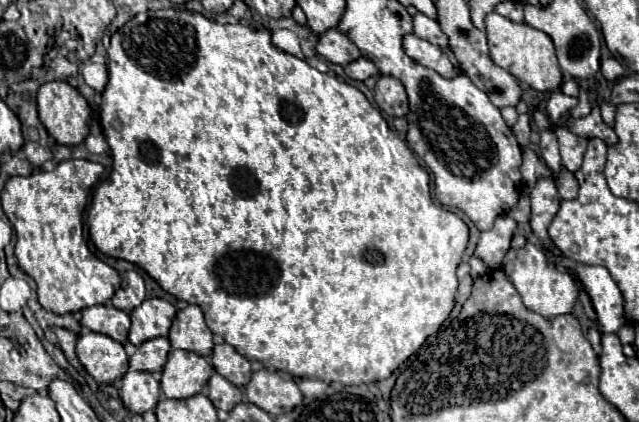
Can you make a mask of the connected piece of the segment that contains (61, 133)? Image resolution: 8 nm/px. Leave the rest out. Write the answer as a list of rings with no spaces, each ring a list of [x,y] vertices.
[[[51,81],[41,85],[37,93],[37,109],[39,109],[41,123],[45,125],[49,135],[55,139],[55,143],[73,147],[83,143],[85,137],[89,135],[89,105],[85,97],[67,81]]]

